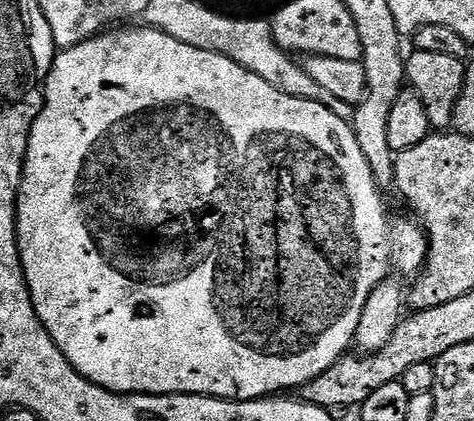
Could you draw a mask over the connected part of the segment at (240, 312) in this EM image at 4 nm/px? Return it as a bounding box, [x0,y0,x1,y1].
[17,24,391,402]

